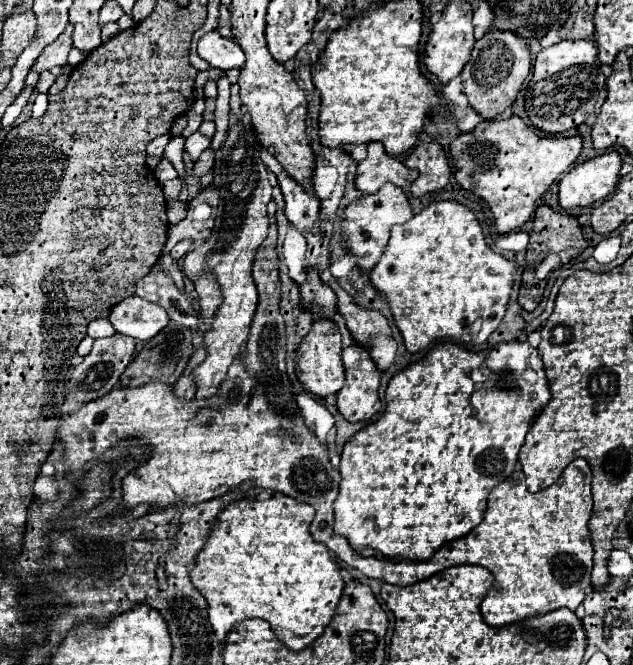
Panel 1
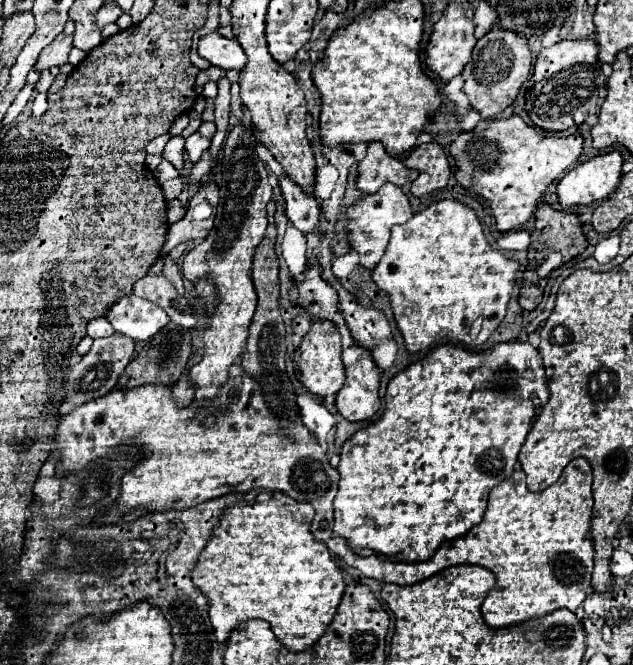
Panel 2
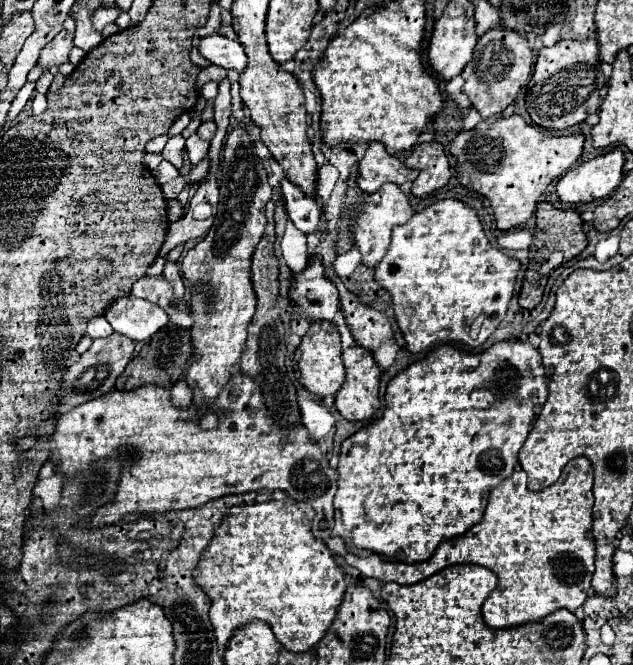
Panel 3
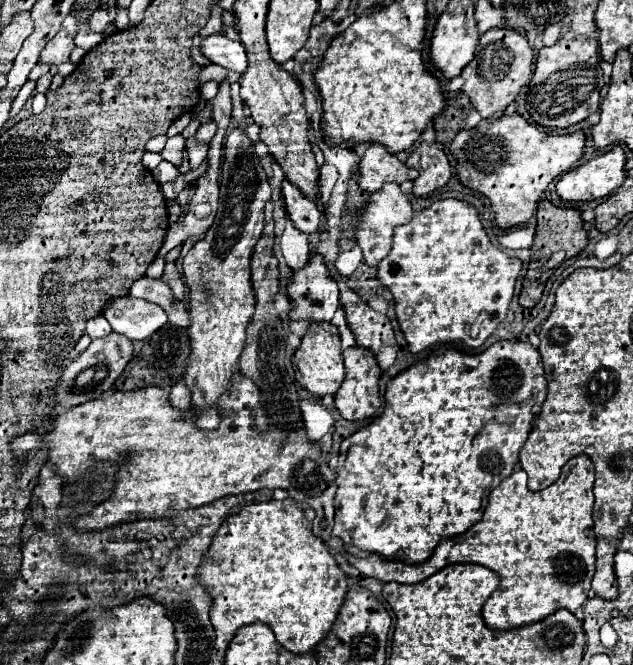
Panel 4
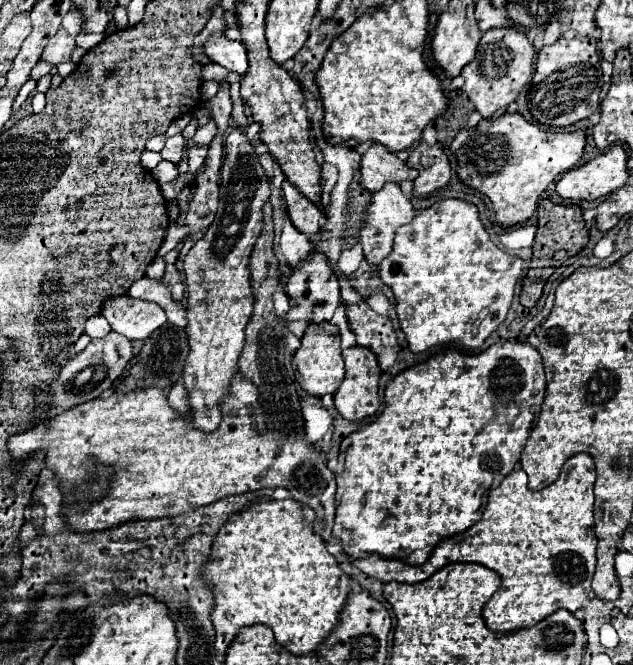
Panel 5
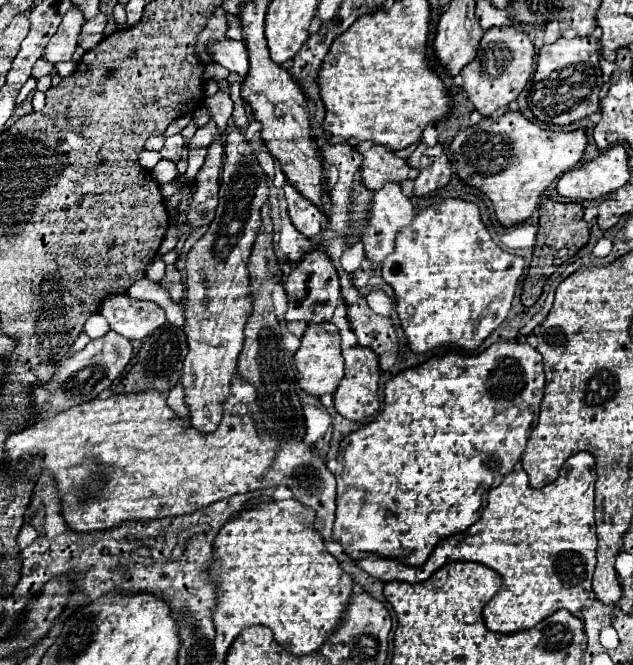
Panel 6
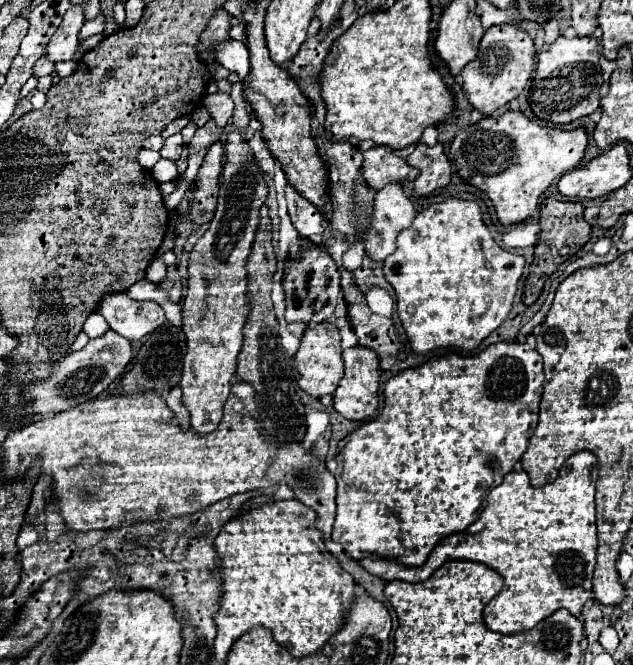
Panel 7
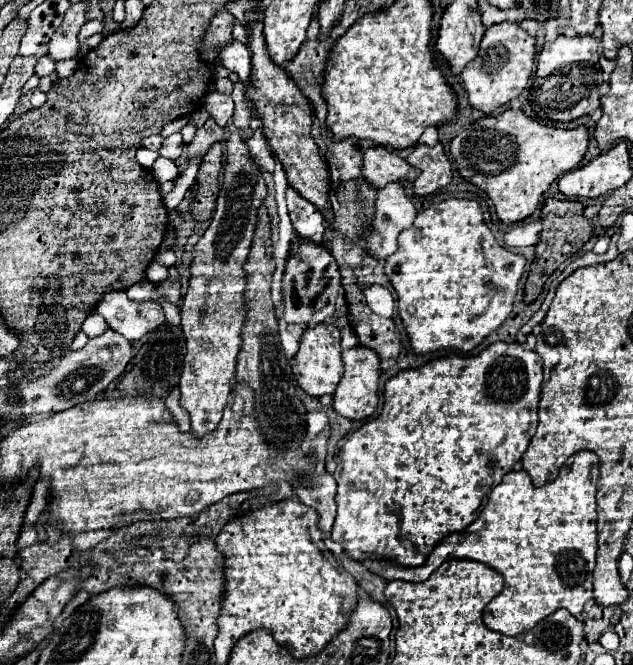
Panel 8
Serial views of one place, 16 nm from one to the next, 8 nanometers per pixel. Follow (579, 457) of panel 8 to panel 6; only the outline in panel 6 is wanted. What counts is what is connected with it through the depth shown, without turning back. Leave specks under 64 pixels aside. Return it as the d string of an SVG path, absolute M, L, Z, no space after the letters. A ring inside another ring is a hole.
M590 452L570 456L560 468L560 476L542 490L528 484L524 470L510 472L502 484L492 488L488 504L476 524L466 532L444 538L430 558L416 568L368 556L356 564L368 574L392 582L424 582L448 560L480 562L496 570L504 586L484 606L484 622L490 630L512 634L522 632L554 614L560 608L578 614L592 596L592 574L596 566L596 524L594 524L594 484L596 460Z

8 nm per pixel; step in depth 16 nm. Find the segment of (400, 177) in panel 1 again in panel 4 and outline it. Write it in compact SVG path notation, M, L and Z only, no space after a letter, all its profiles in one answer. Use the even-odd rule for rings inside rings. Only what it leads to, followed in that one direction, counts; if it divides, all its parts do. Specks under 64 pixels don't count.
M370 144L360 162L360 188L366 192L378 192L386 182L402 184L404 180L416 180L418 172L408 168L396 154L390 154L382 144Z

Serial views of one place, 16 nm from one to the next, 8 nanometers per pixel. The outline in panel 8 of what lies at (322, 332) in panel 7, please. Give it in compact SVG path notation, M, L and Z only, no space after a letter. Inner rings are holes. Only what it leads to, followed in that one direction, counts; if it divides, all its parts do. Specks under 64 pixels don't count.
M314 324L308 326L300 338L300 350L292 360L292 372L302 386L302 390L314 398L324 394L334 394L342 378L342 360L340 360L340 330L334 324Z

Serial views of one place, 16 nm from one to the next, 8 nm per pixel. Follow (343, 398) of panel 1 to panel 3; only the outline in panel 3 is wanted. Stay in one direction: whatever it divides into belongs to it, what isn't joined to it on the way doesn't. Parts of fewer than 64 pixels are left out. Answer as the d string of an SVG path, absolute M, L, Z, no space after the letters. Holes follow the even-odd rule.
M352 346L342 352L346 380L336 392L336 408L346 420L368 420L380 408L380 368L366 348Z

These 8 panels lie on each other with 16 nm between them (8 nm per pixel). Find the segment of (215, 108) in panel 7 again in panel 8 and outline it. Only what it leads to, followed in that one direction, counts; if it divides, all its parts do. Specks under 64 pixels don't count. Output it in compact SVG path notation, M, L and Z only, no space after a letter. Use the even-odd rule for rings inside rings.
M210 92L204 100L204 108L208 110L208 114L220 124L220 126L226 126L228 120L232 118L232 112L234 112L234 102L230 96L226 94L218 94L218 92Z

